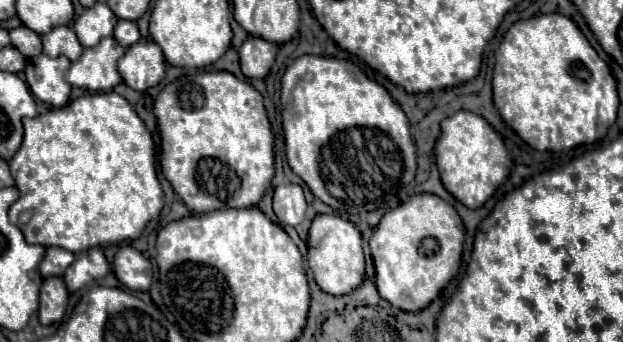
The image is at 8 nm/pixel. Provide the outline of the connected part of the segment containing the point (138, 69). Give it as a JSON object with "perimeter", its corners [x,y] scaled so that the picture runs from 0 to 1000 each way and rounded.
{"perimeter":[[[223,117],[207,135],[191,175],[191,216],[197,240],[220,269],[252,251],[265,222],[265,170],[258,140],[246,117]]]}

